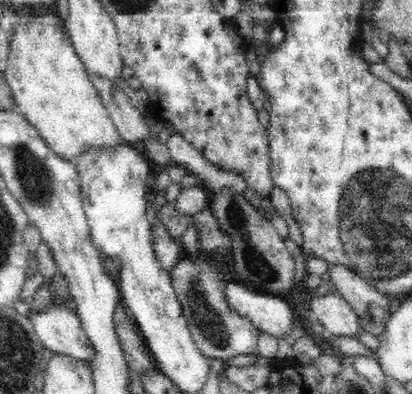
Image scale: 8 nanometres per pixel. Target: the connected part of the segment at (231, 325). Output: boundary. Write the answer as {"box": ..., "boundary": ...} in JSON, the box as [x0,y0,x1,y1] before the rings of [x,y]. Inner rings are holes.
{"box":[169,254,263,360],"boundary":[[[184,254],[169,274],[187,319],[190,335],[202,353],[224,360],[236,355],[257,355],[263,331],[249,319],[228,311],[220,293],[220,284],[224,284],[225,278],[217,266],[199,258],[192,260]]]}

